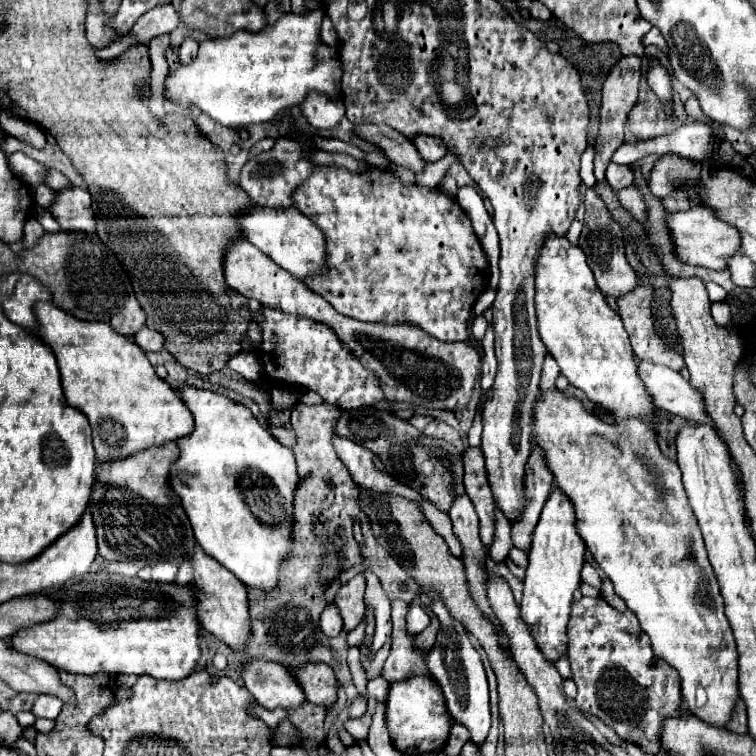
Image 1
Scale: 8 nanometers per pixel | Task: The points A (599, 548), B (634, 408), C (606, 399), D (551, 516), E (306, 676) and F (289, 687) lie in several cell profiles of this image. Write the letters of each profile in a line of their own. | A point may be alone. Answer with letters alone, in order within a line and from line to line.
A
B C
D
E
F

